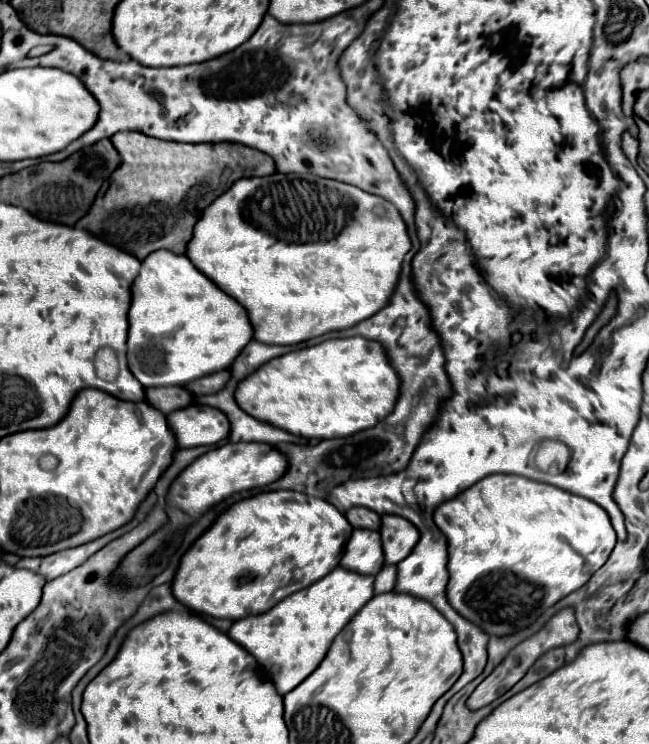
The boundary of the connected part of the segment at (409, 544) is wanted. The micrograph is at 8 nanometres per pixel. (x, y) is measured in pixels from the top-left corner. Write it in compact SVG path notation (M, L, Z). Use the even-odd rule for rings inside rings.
M383 515L379 533L383 539L385 565L397 565L403 561L419 541L417 527L397 515Z

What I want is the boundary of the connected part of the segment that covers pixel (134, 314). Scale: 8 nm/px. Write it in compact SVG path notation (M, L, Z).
M155 251L145 257L141 271L131 285L131 309L129 309L129 337L127 337L127 361L131 373L143 387L169 387L185 385L199 377L227 369L241 349L251 341L253 329L247 319L247 311L229 295L219 291L185 255L171 251Z

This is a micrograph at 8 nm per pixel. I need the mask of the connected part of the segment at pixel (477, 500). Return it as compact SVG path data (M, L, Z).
M489 475L481 481L477 481L475 485L471 485L469 489L465 489L463 493L459 493L457 497L441 503L435 513L433 513L435 525L443 531L443 535L447 537L447 545L449 545L449 583L447 583L447 601L451 603L451 607L465 617L467 621L471 621L473 625L477 625L483 633L493 635L493 637L507 637L513 633L519 633L519 629L527 629L529 625L533 625L537 621L537 617L541 617L549 607L553 607L557 601L561 601L563 597L567 597L569 593L573 593L575 589L583 587L589 577L595 573L595 569L603 567L607 557L611 555L615 543L617 543L617 535L615 529L611 525L611 519L607 515L607 511L599 505L595 505L593 501L585 499L585 497L577 497L569 491L563 491L555 485L547 485L547 483L537 483L519 475Z

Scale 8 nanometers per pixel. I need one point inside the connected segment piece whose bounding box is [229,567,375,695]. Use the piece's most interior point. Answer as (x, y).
(290, 641)

